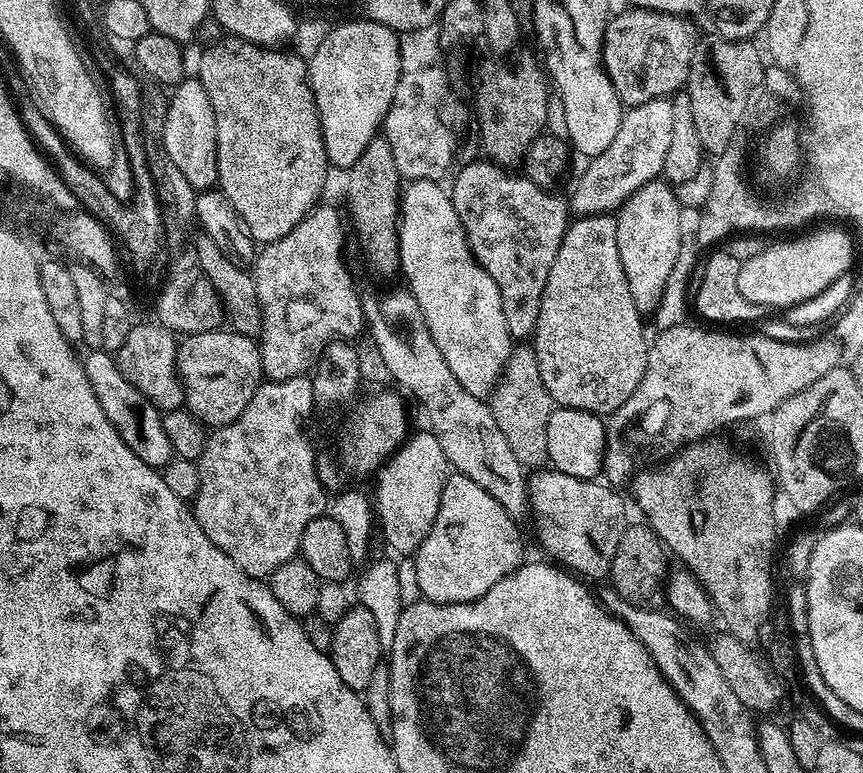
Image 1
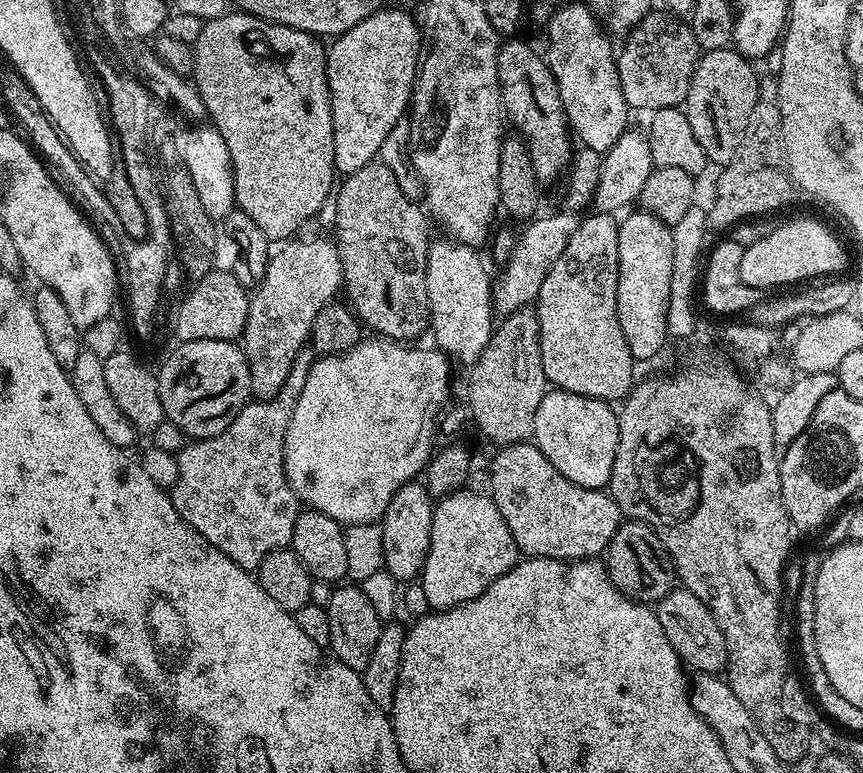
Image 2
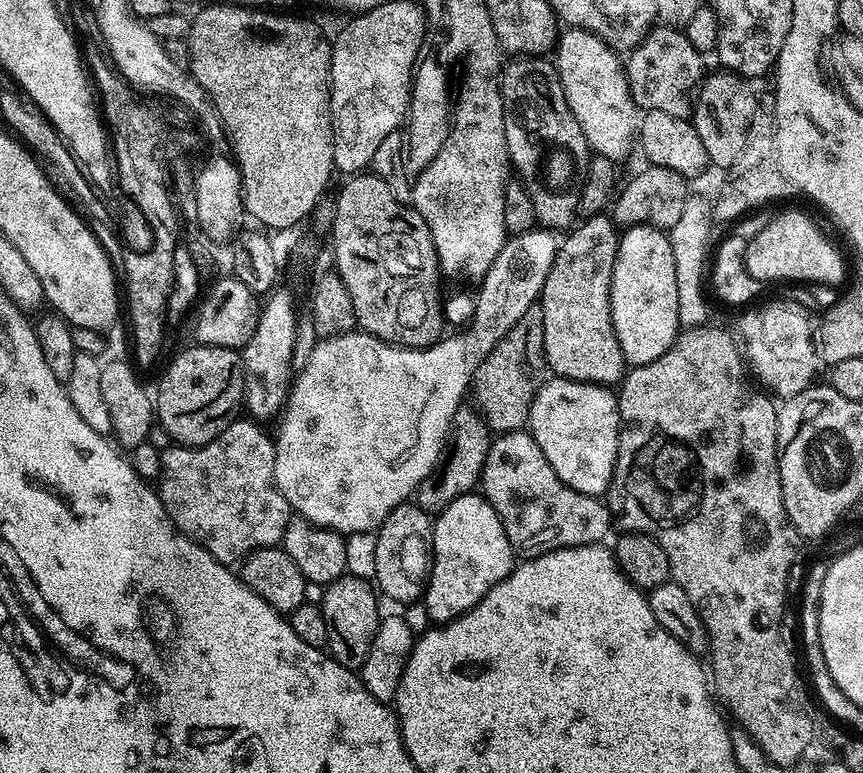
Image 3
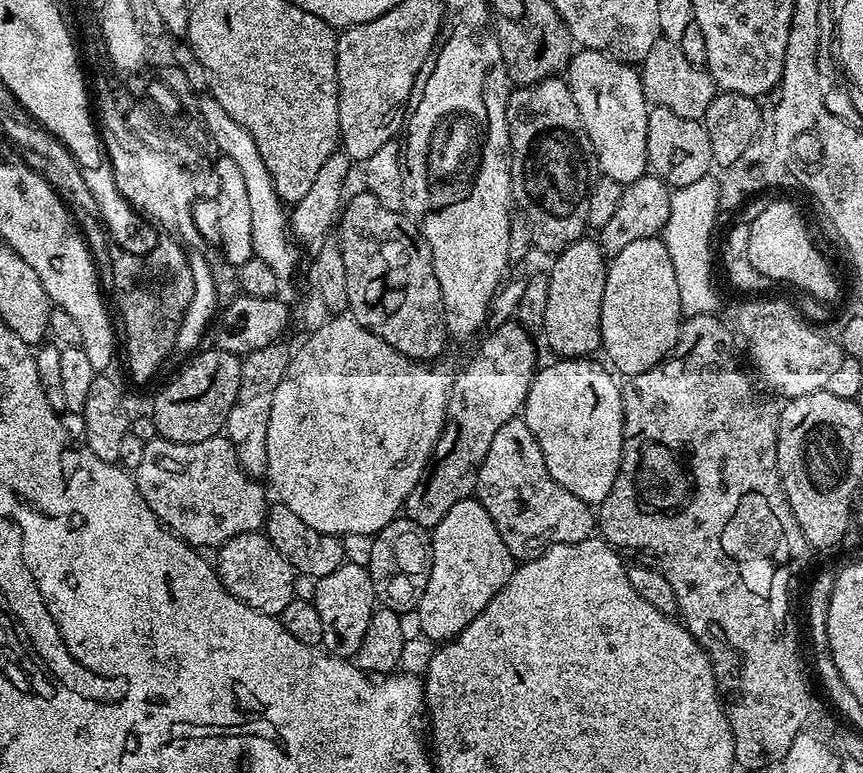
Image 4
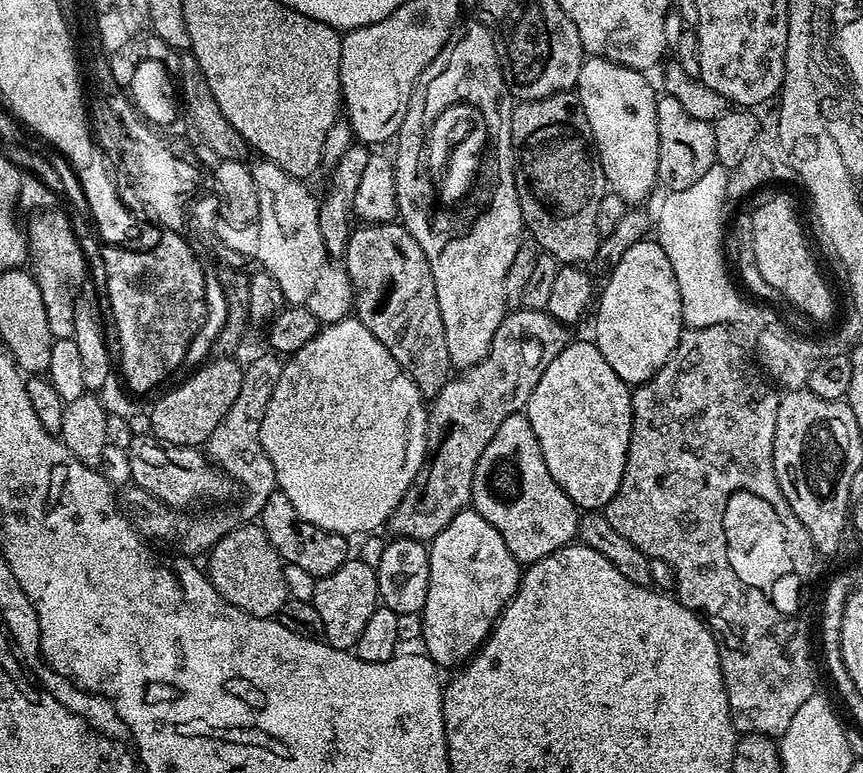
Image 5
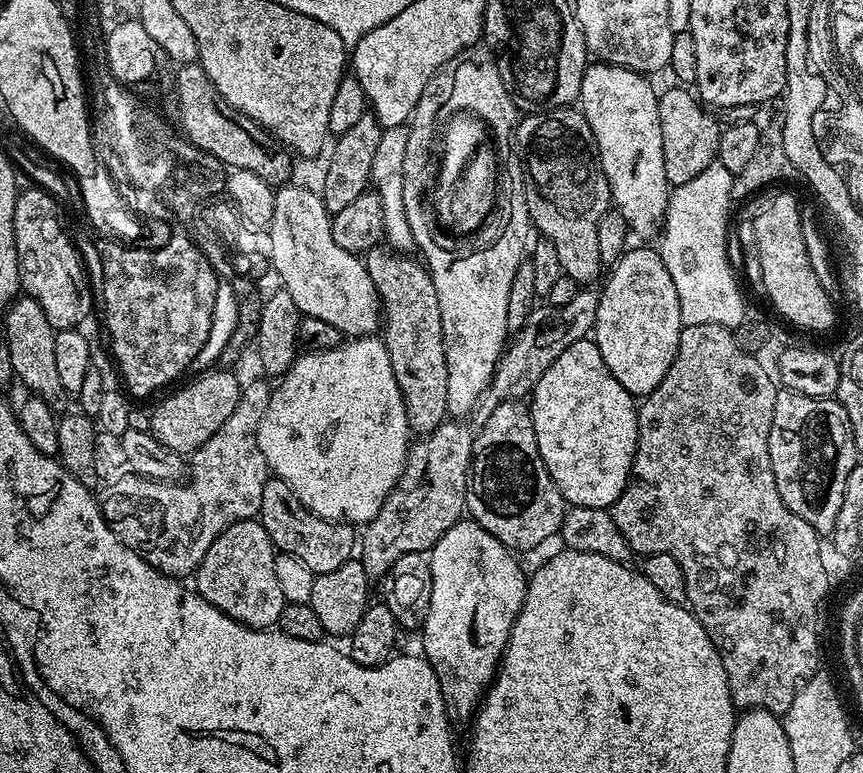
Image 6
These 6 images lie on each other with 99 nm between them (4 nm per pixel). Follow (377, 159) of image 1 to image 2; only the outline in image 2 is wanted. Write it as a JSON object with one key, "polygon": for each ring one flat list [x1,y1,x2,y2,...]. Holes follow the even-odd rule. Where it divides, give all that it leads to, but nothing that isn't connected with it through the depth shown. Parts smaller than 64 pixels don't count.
{"polygon":[[373,162,362,166,362,170,354,170,354,174,343,177,344,185,335,193,336,196,336,233,334,239,336,249,340,255,342,262,342,274,344,282,342,285,343,295,346,297,347,303,350,305,351,311,356,313,356,319,360,321,365,329,373,328,373,333,379,334,381,337,387,338,393,342,412,342,415,336,420,336,429,331,430,321,428,319,428,295,426,294,426,258,428,257,428,245,430,243,430,235,428,236,429,217,426,215,425,209,413,197,407,196,402,190,402,186,398,186,398,178,394,178,394,170,390,170,390,166,379,162]]}

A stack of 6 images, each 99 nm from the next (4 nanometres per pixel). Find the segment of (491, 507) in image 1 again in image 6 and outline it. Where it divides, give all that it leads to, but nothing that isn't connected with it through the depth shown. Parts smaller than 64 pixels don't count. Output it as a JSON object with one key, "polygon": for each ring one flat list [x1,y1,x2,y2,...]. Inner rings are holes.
{"polygon":[[462,518,454,526,450,526,450,530,446,530,446,534,442,534,430,549,432,589,430,610,422,625,422,655,430,662,434,674,438,674,438,686,444,695,444,706,449,717,456,719,457,716,458,719,467,721,495,681,504,648,510,638,510,630,518,618,528,589,526,572,520,569,515,558,517,559,506,545,494,538,494,534,487,532,471,518]]}

